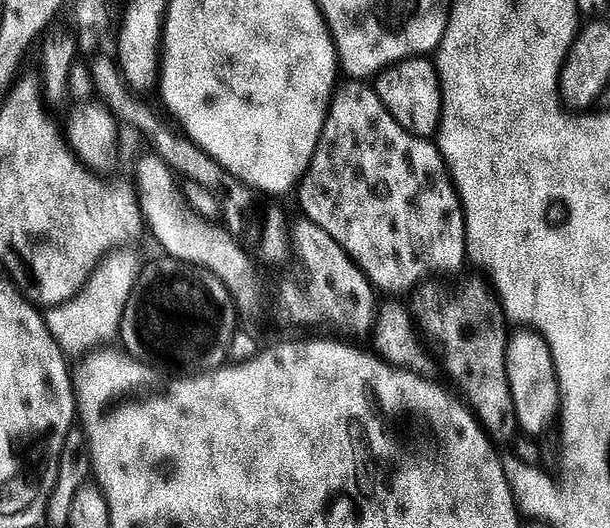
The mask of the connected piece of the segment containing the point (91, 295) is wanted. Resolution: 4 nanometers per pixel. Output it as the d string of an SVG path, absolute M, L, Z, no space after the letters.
M117 247L96 266L90 280L70 301L53 306L45 313L45 322L65 357L75 360L117 341L126 304L133 294L144 267L144 260L133 247Z

